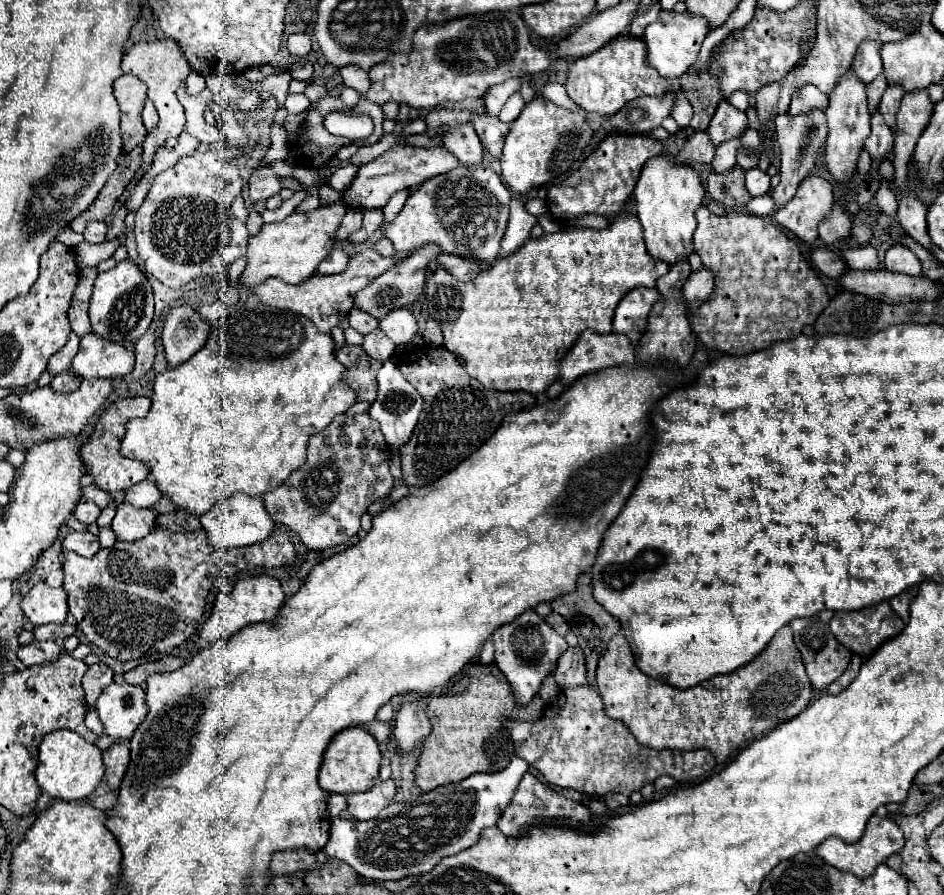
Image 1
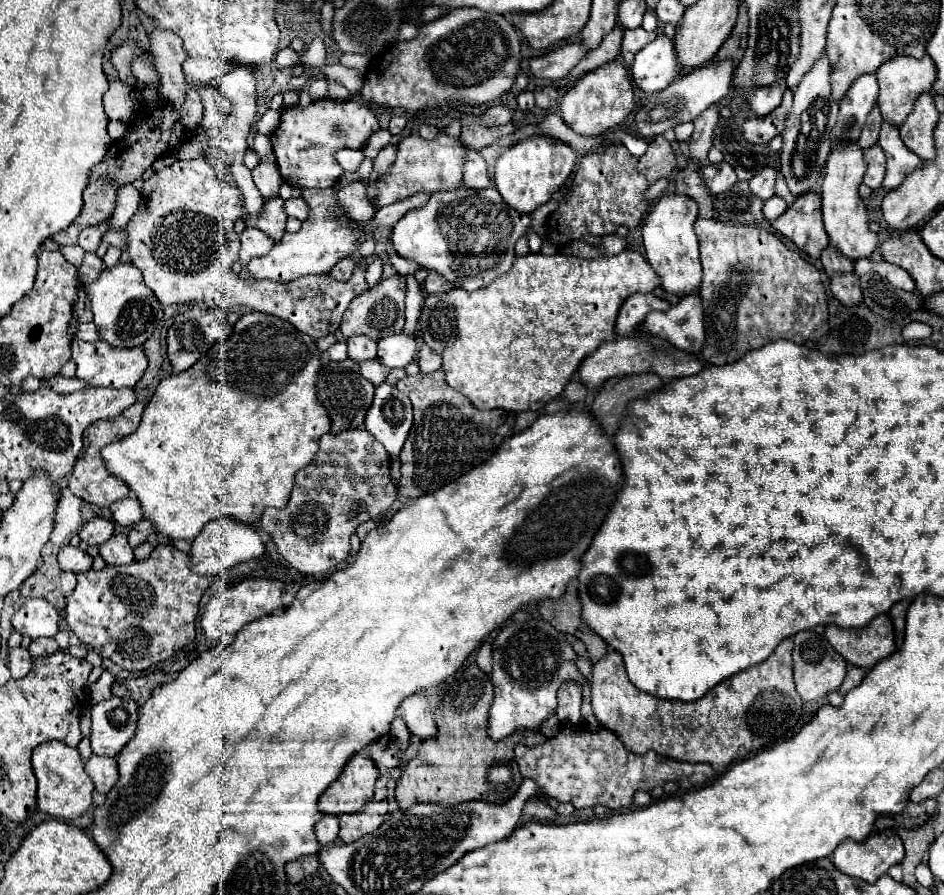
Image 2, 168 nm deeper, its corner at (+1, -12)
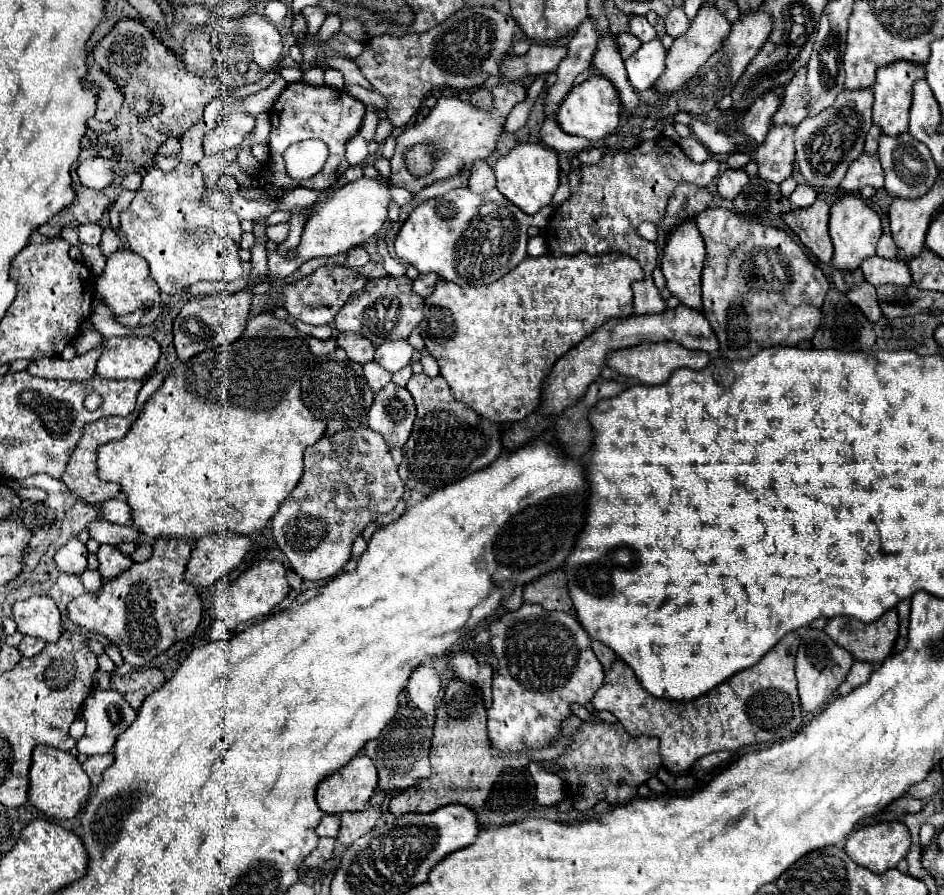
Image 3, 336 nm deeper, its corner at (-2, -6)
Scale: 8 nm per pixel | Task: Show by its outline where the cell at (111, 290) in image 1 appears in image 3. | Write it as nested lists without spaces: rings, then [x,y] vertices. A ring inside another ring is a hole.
[[[118,249],[106,259],[104,273],[96,281],[96,291],[110,307],[110,311],[116,315],[116,319],[128,327],[154,323],[162,309],[160,289],[156,287],[156,281],[148,275],[148,261],[130,249]]]

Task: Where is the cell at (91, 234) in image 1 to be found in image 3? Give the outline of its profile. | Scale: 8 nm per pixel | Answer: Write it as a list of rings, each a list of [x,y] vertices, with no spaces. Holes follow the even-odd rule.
[[[84,223],[78,227],[78,237],[86,243],[86,245],[98,245],[100,243],[100,235],[102,235],[102,227],[96,223]]]

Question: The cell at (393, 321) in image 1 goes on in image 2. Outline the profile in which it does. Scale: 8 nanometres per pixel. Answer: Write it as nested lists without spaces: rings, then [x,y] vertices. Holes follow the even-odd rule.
[[[395,333],[379,341],[377,359],[389,369],[393,369],[393,367],[405,367],[407,363],[411,363],[415,359],[415,353],[417,353],[415,337],[405,333]]]

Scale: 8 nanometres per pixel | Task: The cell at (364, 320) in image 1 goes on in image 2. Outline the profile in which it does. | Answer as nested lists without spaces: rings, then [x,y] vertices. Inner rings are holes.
[[[353,335],[347,339],[347,345],[349,345],[349,357],[357,363],[361,361],[367,361],[367,359],[375,359],[375,353],[377,353],[377,341],[373,341],[371,337],[365,337],[365,335]]]

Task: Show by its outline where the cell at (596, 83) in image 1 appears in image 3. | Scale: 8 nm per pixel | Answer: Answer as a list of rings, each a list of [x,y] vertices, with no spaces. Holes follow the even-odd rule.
[[[592,75],[584,83],[574,85],[570,89],[570,93],[566,95],[566,99],[562,101],[562,105],[556,113],[556,121],[562,127],[562,131],[568,135],[578,135],[588,141],[600,141],[616,129],[616,125],[620,121],[620,113],[622,113],[620,99],[618,99],[614,85],[608,79],[604,79],[602,75]]]

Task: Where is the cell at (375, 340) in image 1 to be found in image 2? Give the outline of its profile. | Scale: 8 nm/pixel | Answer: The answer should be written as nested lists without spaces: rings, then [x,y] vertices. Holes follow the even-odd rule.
[[[373,359],[373,361],[363,361],[361,363],[361,375],[371,381],[373,385],[381,385],[387,375],[389,375],[389,369],[385,369],[385,365],[381,365],[381,361]]]

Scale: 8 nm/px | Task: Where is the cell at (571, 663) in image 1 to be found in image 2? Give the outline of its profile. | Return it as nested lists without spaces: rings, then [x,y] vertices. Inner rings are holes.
[[[565,681],[557,691],[557,717],[563,723],[577,725],[581,721],[581,685],[577,681]]]

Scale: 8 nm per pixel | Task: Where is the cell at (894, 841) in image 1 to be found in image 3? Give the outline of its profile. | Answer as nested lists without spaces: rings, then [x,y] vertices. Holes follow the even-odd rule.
[[[900,821],[860,827],[848,837],[844,849],[852,861],[872,873],[884,873],[906,857],[910,849],[910,831]]]

